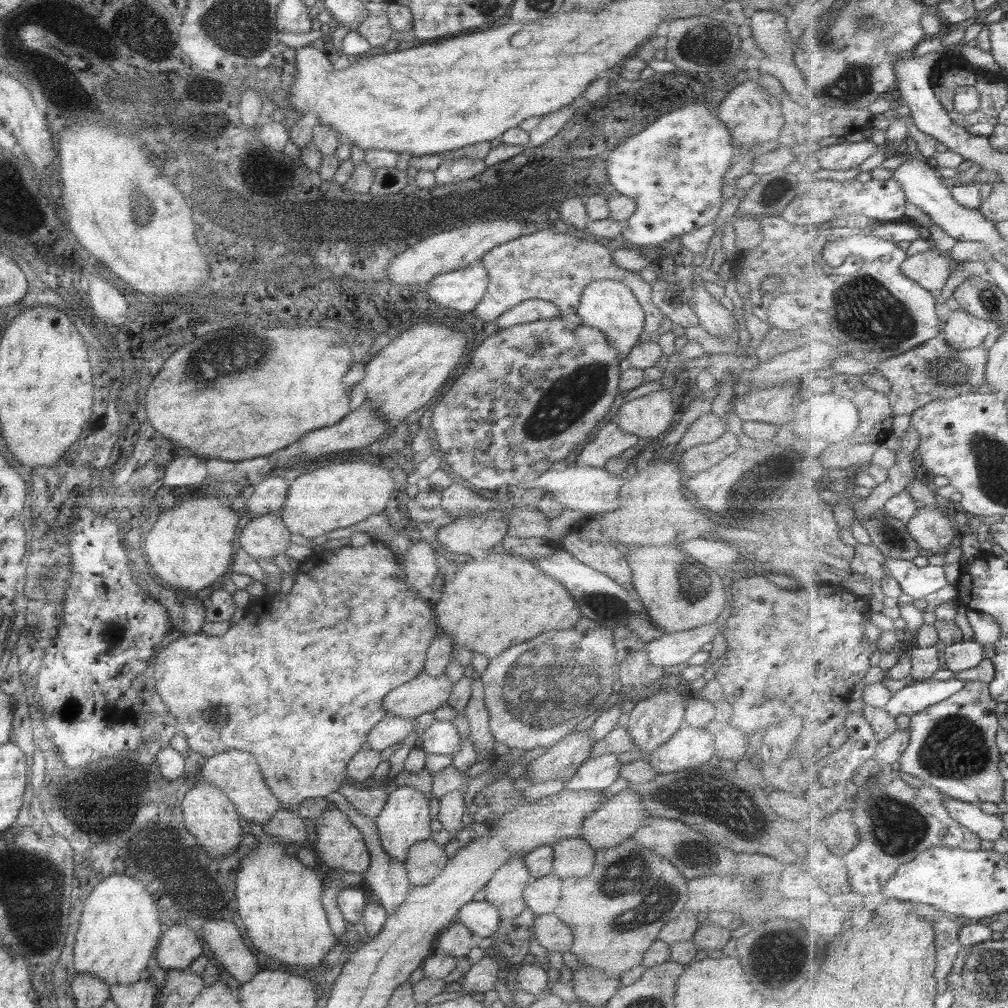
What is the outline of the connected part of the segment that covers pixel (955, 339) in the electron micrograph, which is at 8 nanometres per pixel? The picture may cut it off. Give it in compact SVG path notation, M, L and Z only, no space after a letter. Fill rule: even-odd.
M960 306L949 313L944 324L944 340L959 350L982 345L995 327L992 321L977 318Z

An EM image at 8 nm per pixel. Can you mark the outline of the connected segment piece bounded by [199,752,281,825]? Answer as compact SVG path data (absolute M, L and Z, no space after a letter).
M219 752L211 758L202 761L199 770L203 782L215 786L225 794L234 806L236 814L241 819L257 825L271 819L274 812L281 808L279 801L269 792L263 777L257 768L257 763L247 752Z

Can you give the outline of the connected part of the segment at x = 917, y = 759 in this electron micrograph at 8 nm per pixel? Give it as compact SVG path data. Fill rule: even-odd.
M971 681L957 694L919 711L910 719L910 745L899 760L902 772L919 778L945 794L963 802L979 805L982 802L1004 800L1006 781L999 770L1002 750L997 742L997 731L1001 728L999 716L995 714L997 702L990 693L990 684L982 681Z

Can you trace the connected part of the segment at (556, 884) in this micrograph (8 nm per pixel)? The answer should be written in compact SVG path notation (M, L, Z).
M552 872L531 879L522 890L524 905L536 916L551 913L560 897L562 879Z

